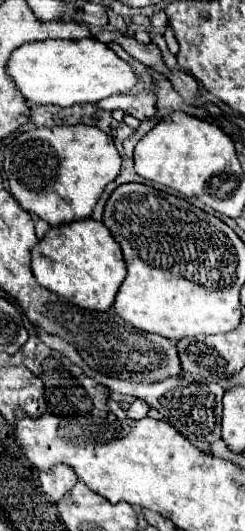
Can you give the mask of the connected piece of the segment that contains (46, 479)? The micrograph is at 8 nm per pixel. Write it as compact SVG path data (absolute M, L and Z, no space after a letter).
M56 467L52 473L40 473L42 491L54 503L60 501L76 485L76 481L78 481L78 477L74 475L74 471L70 471L70 467Z

